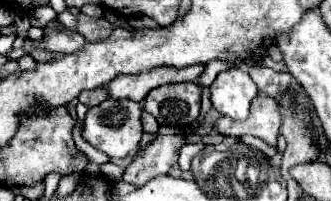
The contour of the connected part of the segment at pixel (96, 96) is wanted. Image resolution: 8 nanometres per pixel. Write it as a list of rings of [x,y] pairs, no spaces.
[[[107,85],[105,87],[97,87],[97,89],[89,89],[89,91],[83,91],[79,95],[79,101],[85,103],[87,107],[93,107],[93,105],[99,105],[103,99],[109,97],[109,91],[107,91]]]

